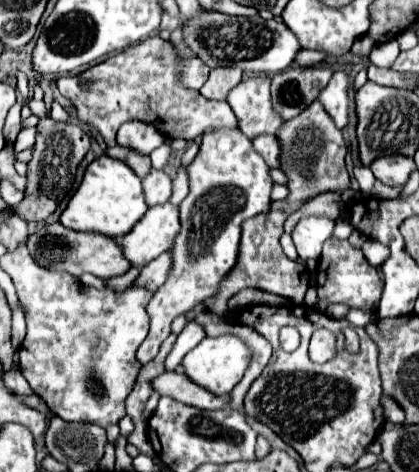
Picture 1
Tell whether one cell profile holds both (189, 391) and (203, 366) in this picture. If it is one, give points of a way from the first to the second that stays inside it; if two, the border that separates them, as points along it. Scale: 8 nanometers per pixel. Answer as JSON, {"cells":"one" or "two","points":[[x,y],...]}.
{"cells":"two","points":[[185,374],[192,381],[194,381],[194,383],[201,385],[204,389],[207,389],[208,391],[215,393],[216,395],[231,394]]}

